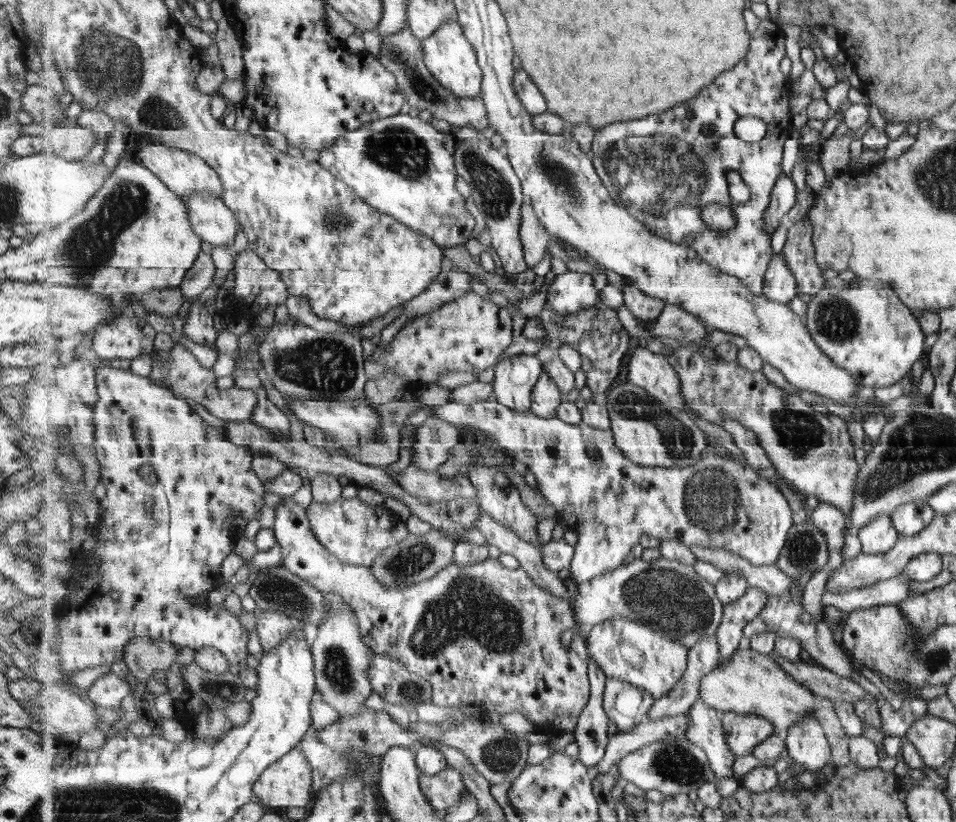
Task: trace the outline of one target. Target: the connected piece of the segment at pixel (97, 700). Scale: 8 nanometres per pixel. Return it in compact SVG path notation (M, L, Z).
M112 671L96 679L89 688L89 702L94 706L107 706L109 710L120 706L121 702L131 694L129 682Z

